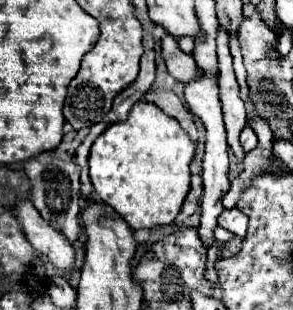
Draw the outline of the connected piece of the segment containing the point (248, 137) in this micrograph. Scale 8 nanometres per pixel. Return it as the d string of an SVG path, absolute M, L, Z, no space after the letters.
M245 125L243 131L241 131L241 145L243 145L243 149L245 149L245 151L251 151L251 149L257 147L257 143L259 143L257 133L255 133L249 125Z

